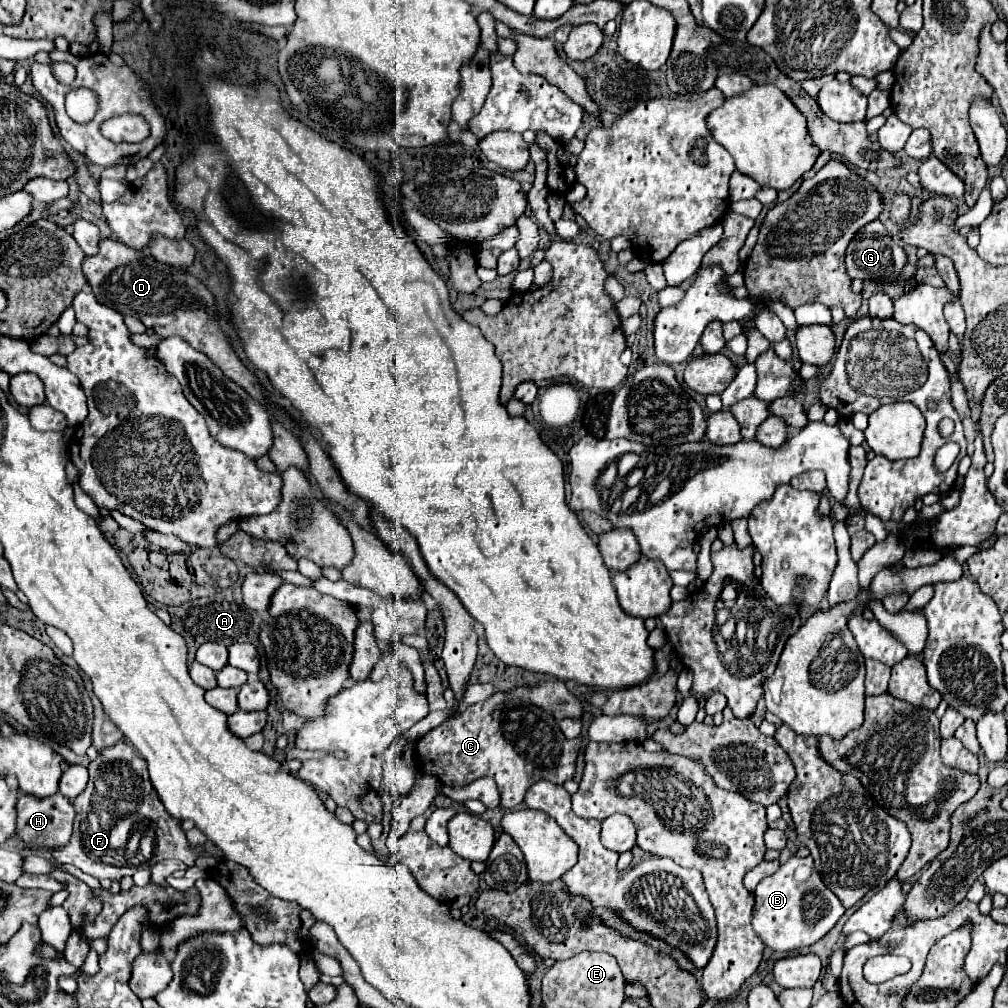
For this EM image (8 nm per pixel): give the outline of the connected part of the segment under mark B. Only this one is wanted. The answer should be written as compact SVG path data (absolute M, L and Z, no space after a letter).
M792 856L776 874L760 880L754 898L752 928L756 936L774 952L794 952L816 944L834 928L846 910L838 896L820 880L812 856Z

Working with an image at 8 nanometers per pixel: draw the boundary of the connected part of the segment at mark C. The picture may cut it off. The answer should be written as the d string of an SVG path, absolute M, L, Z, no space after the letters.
M496 692L488 700L468 706L450 722L440 724L438 728L424 734L422 740L418 740L416 744L416 762L418 768L422 764L424 770L430 768L434 774L438 774L440 782L450 788L468 786L470 782L482 776L492 776L498 784L500 806L516 808L518 804L524 802L526 790L538 780L548 780L552 784L564 784L566 780L572 780L576 772L576 758L580 754L580 746L582 746L582 736L574 740L566 740L554 716L550 716L550 712L534 706L530 700L520 698L516 692Z

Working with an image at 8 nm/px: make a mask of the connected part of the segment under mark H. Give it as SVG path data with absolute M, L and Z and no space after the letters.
M18 794L16 812L18 812L16 836L22 842L26 842L28 846L34 844L34 848L54 850L54 848L62 848L66 844L66 840L70 840L70 836L72 836L72 824L74 824L76 810L74 810L74 804L70 800L66 800L62 794L54 794L44 800L38 800L38 798L26 796L26 794Z

